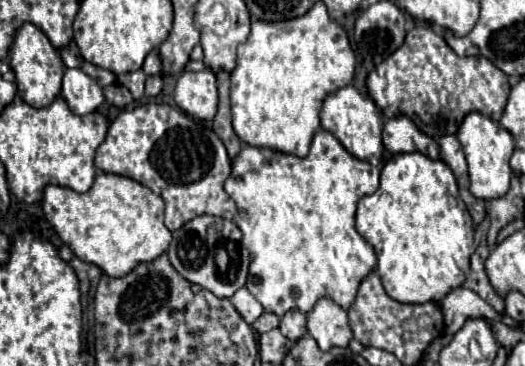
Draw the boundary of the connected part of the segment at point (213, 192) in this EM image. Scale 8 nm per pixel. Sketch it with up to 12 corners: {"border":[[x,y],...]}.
{"border":[[169,104],[121,112],[97,170],[165,200],[171,232],[231,220],[231,158]]}

